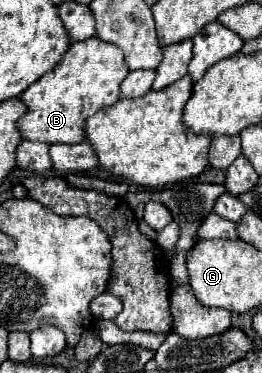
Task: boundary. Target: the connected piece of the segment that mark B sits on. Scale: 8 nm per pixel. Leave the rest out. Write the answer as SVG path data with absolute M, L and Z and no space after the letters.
M88 38L84 42L72 42L62 62L46 72L30 90L22 92L20 100L28 106L28 112L18 120L24 140L36 140L46 144L80 144L86 140L84 124L86 120L120 100L120 84L130 68L124 62L122 50L118 46L102 42L98 38Z

